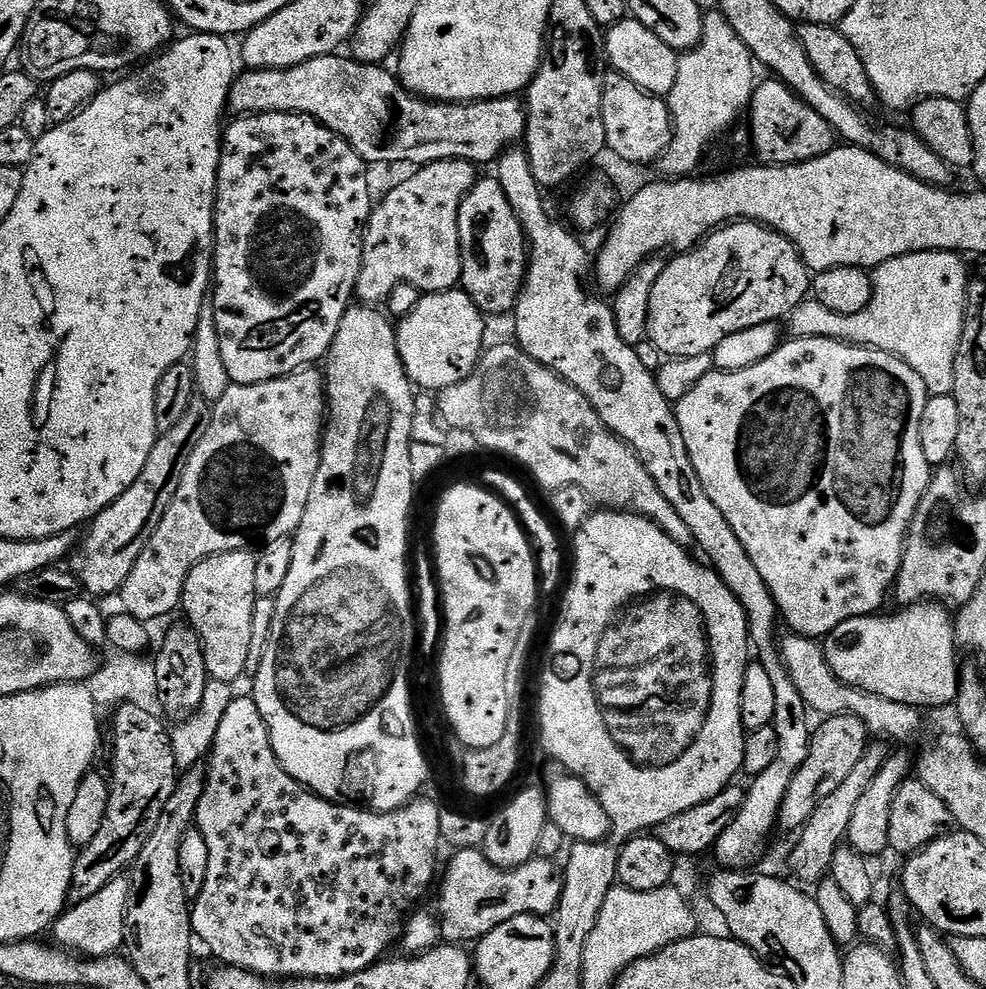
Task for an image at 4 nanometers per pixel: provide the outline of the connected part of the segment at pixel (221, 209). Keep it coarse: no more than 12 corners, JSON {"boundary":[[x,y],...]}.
{"boundary":[[293,112],[222,132],[210,295],[231,383],[327,357],[369,165]]}

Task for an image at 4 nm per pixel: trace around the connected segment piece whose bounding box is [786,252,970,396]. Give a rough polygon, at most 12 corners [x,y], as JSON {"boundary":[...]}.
{"boundary":[[917,252],[874,270],[849,316],[806,298],[787,335],[902,358],[951,393],[970,273]]}

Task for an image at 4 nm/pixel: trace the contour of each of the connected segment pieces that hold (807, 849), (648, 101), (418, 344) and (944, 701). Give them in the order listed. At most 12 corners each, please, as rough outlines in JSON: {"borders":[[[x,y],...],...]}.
{"borders":[[[869,743],[846,782],[799,829],[788,868],[801,885],[829,875],[889,745]],[[603,77],[607,151],[655,165],[670,146],[661,97]],[[463,290],[423,293],[395,325],[413,385],[439,394],[486,347]],[[939,602],[859,616],[822,640],[851,688],[917,710],[960,681]]]}

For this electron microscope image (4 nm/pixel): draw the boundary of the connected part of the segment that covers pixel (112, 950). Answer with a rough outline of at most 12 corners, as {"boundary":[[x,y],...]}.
{"boundary":[[128,882],[56,917],[51,939],[84,958],[124,947]]}

